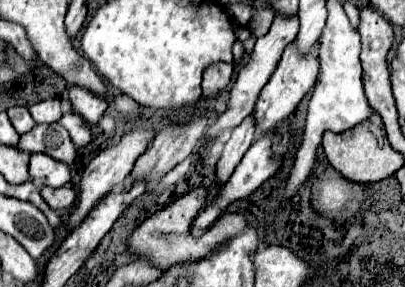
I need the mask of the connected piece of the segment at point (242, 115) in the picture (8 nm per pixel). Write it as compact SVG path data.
M275 16L271 30L269 30L263 38L259 38L259 40L255 42L255 48L253 48L253 52L251 52L251 56L249 56L249 62L245 64L245 68L239 70L237 80L235 80L235 84L233 84L233 88L231 88L231 96L229 96L229 102L227 102L227 110L225 110L223 114L219 114L219 116L211 122L211 126L205 130L205 136L201 138L203 144L217 140L217 138L221 136L221 130L231 130L231 128L239 126L239 124L253 112L259 92L261 92L263 86L269 82L271 74L275 72L275 68L277 68L277 64L279 64L279 60L281 60L283 50L287 48L287 44L291 44L291 42L295 40L295 36L297 36L297 16L291 16L291 18Z

